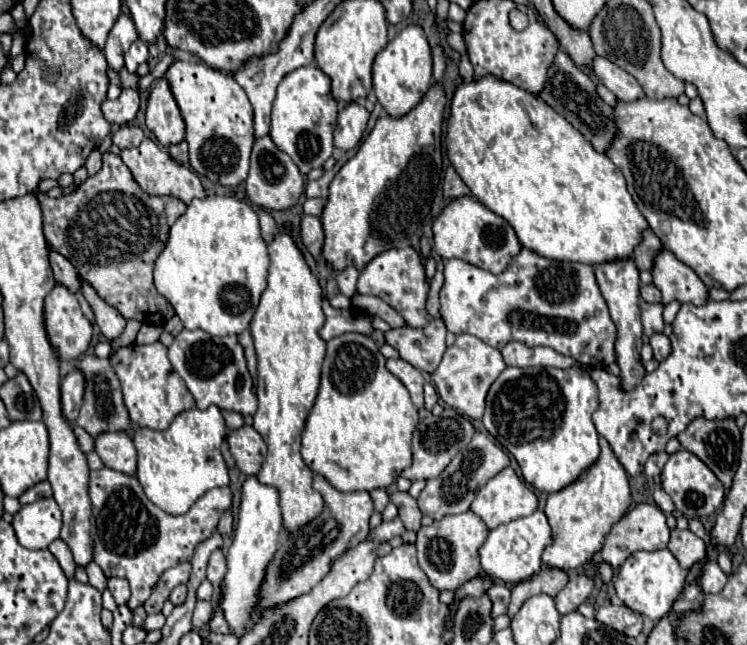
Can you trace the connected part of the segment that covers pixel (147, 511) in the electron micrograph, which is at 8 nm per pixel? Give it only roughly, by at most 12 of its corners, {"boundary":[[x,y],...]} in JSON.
{"boundary":[[91,471],[93,561],[135,611],[193,557],[231,489],[173,517],[135,477]]}

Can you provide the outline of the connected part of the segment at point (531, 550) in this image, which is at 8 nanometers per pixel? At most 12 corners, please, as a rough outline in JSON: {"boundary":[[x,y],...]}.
{"boundary":[[543,511],[489,531],[479,549],[493,579],[521,583],[551,543]]}

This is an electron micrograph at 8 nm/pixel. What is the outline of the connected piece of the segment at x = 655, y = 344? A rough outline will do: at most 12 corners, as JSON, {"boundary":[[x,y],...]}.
{"boundary":[[663,333],[651,337],[657,361],[671,353],[671,341]]}

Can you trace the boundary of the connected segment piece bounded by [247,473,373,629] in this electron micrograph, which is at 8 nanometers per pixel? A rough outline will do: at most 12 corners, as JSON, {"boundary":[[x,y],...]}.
{"boundary":[[313,475],[323,511],[283,533],[259,587],[263,609],[309,593],[369,533],[367,491]]}

